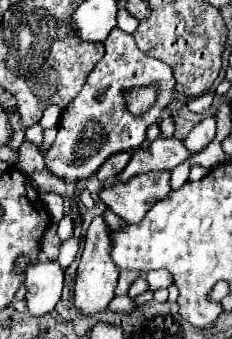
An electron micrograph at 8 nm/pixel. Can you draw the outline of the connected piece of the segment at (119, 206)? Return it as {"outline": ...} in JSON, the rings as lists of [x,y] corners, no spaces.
{"outline":[[[153,171],[135,175],[125,183],[117,179],[111,187],[99,191],[99,199],[123,221],[137,223],[145,217],[149,207],[165,199],[169,191],[169,171]]]}

